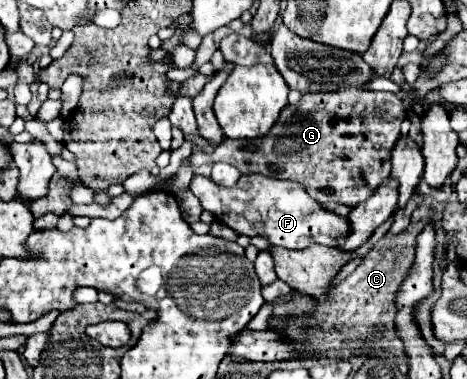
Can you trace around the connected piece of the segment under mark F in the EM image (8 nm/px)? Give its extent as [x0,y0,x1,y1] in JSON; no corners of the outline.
[189,174,347,250]

